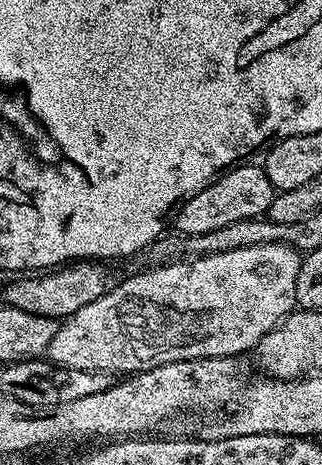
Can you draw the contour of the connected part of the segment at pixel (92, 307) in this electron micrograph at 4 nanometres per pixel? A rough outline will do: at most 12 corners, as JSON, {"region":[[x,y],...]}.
{"region":[[284,243],[175,261],[59,322],[49,362],[253,352],[296,307]]}

